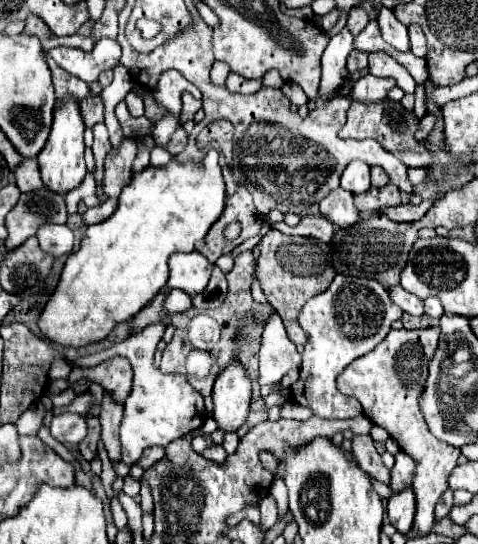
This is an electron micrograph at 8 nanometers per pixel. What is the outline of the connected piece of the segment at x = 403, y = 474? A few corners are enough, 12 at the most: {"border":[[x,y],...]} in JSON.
{"border":[[404,451],[396,455],[392,494],[412,483],[414,461]]}

